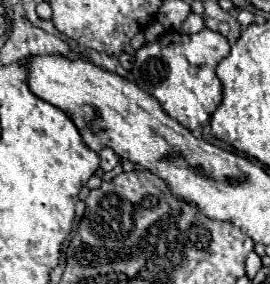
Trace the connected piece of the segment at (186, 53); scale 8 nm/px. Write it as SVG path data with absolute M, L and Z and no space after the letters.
M204 28L198 34L168 32L136 52L132 76L136 84L152 94L160 106L184 128L194 130L210 122L212 112L222 102L222 82L216 76L218 62L228 54L230 44L222 34Z

